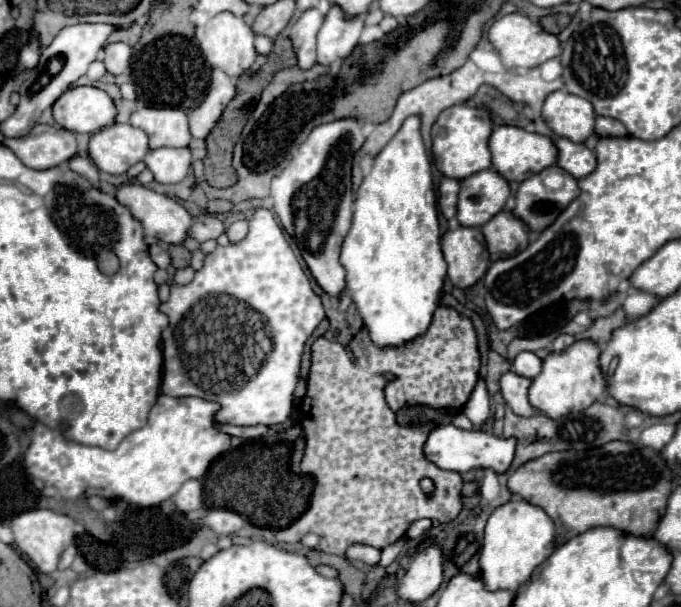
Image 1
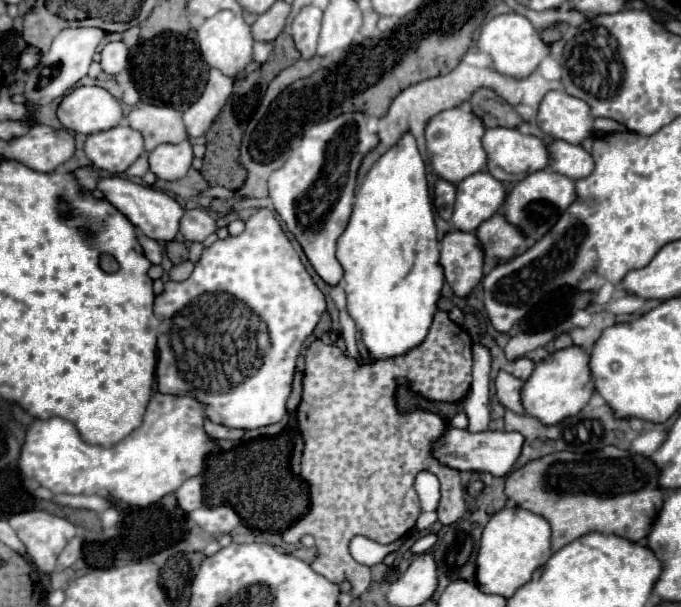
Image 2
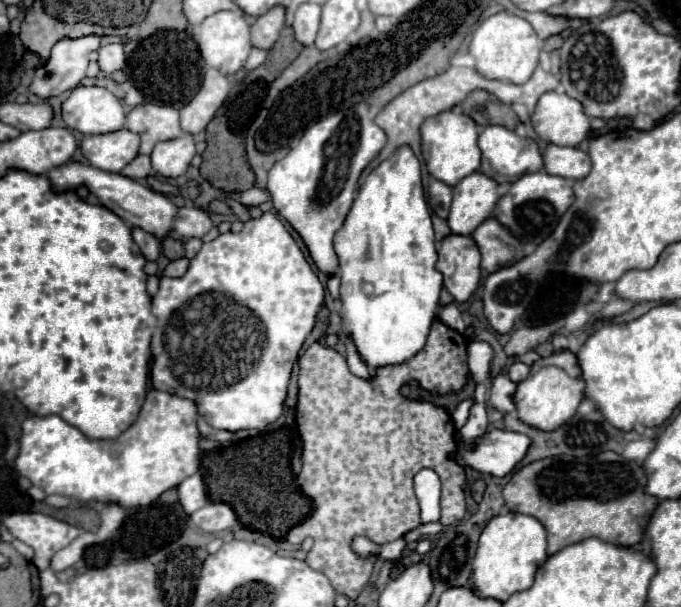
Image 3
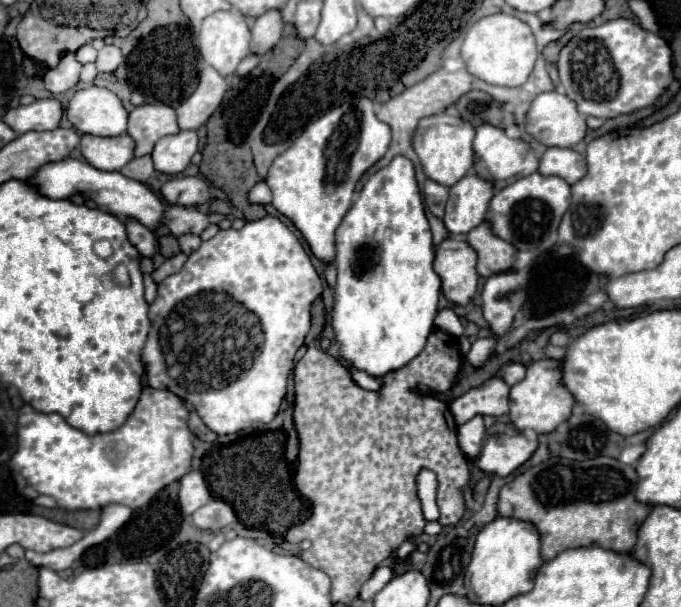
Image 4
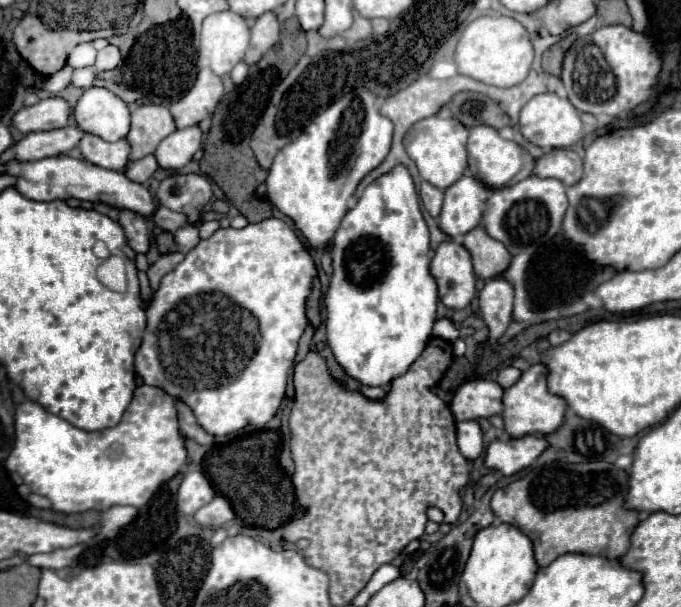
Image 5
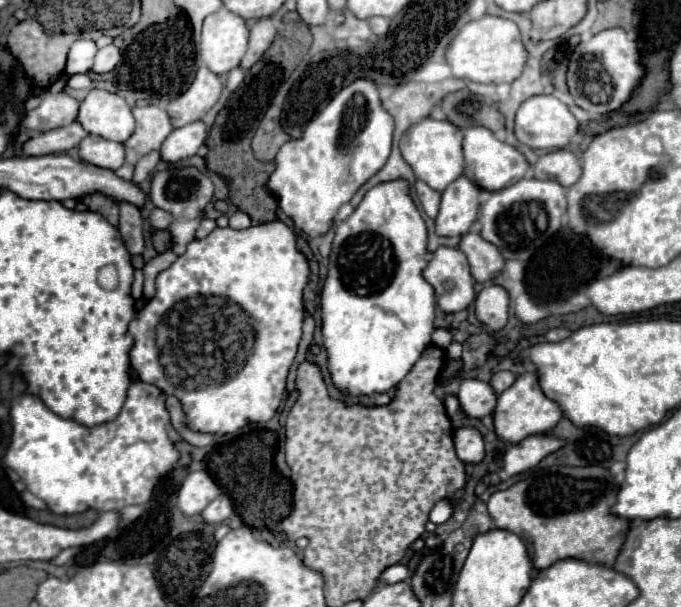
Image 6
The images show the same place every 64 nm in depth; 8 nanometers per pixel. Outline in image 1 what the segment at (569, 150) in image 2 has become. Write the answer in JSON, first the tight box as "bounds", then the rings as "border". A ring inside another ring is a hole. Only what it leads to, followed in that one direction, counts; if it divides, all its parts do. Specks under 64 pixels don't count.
{"bounds":[556,138,598,178],"border":[[[560,138],[556,140],[556,146],[558,146],[558,166],[564,168],[574,178],[588,176],[598,166],[596,154],[584,144],[576,144],[570,142],[568,138]]]}

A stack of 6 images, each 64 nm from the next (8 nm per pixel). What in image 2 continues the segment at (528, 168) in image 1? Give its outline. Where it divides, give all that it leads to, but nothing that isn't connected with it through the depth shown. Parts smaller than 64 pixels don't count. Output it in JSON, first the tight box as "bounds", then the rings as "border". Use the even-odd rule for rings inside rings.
{"bounds":[482,128,550,176],"border":[[[490,128],[482,138],[490,164],[508,174],[524,176],[548,166],[550,154],[538,136],[522,134],[516,128]]]}

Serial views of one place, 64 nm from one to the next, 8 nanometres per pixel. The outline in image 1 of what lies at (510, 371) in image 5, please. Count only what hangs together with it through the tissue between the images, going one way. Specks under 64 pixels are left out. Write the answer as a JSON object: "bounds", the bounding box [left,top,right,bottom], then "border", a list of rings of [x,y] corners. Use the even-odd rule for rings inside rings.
{"bounds":[512,352,542,378],"border":[[[520,352],[512,366],[516,374],[526,378],[536,378],[542,372],[542,358],[538,358],[534,352]]]}

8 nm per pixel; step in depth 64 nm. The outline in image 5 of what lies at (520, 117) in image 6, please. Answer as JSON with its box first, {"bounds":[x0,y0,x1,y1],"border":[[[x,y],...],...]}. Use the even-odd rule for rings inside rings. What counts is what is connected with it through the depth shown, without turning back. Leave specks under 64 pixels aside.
{"bounds":[520,92,582,148],"border":[[[554,92],[538,94],[534,96],[520,112],[520,132],[526,140],[530,140],[536,146],[542,148],[568,148],[582,140],[582,120],[578,116],[578,110],[570,104],[570,100],[560,98]]]}

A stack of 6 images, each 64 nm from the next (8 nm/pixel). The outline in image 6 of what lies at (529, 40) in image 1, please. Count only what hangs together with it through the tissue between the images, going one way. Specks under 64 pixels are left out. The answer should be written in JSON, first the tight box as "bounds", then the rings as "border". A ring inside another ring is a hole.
{"bounds":[446,16,528,84],"border":[[[484,16],[468,22],[446,50],[446,60],[456,78],[466,78],[482,84],[510,84],[524,72],[528,50],[522,44],[520,30],[512,20],[500,16]]]}

